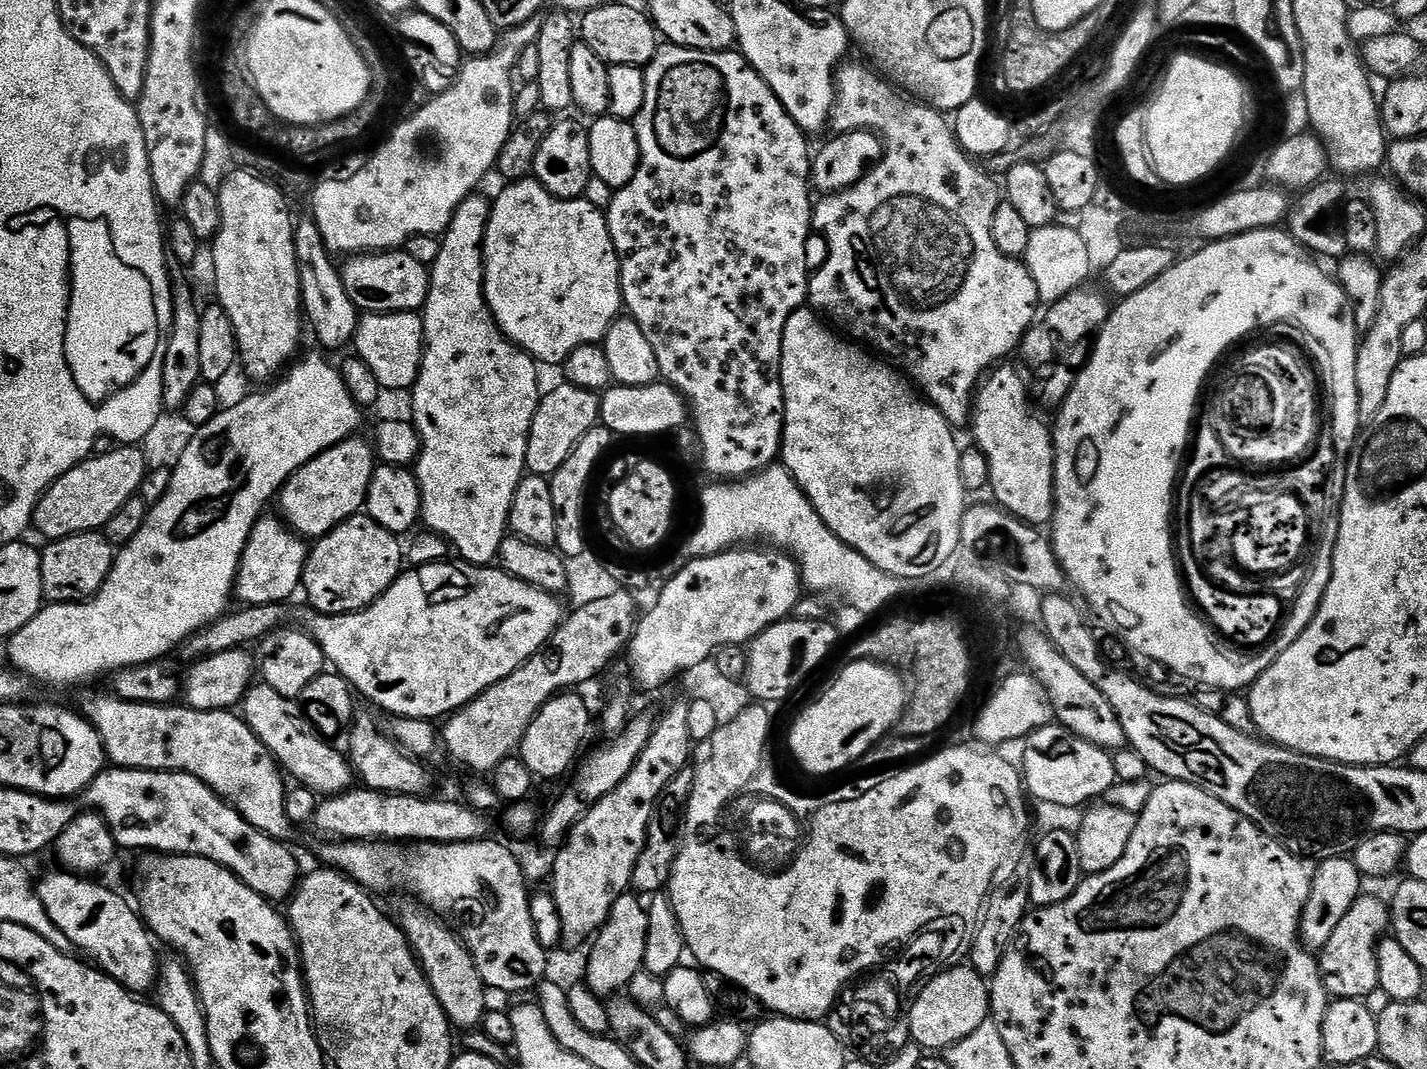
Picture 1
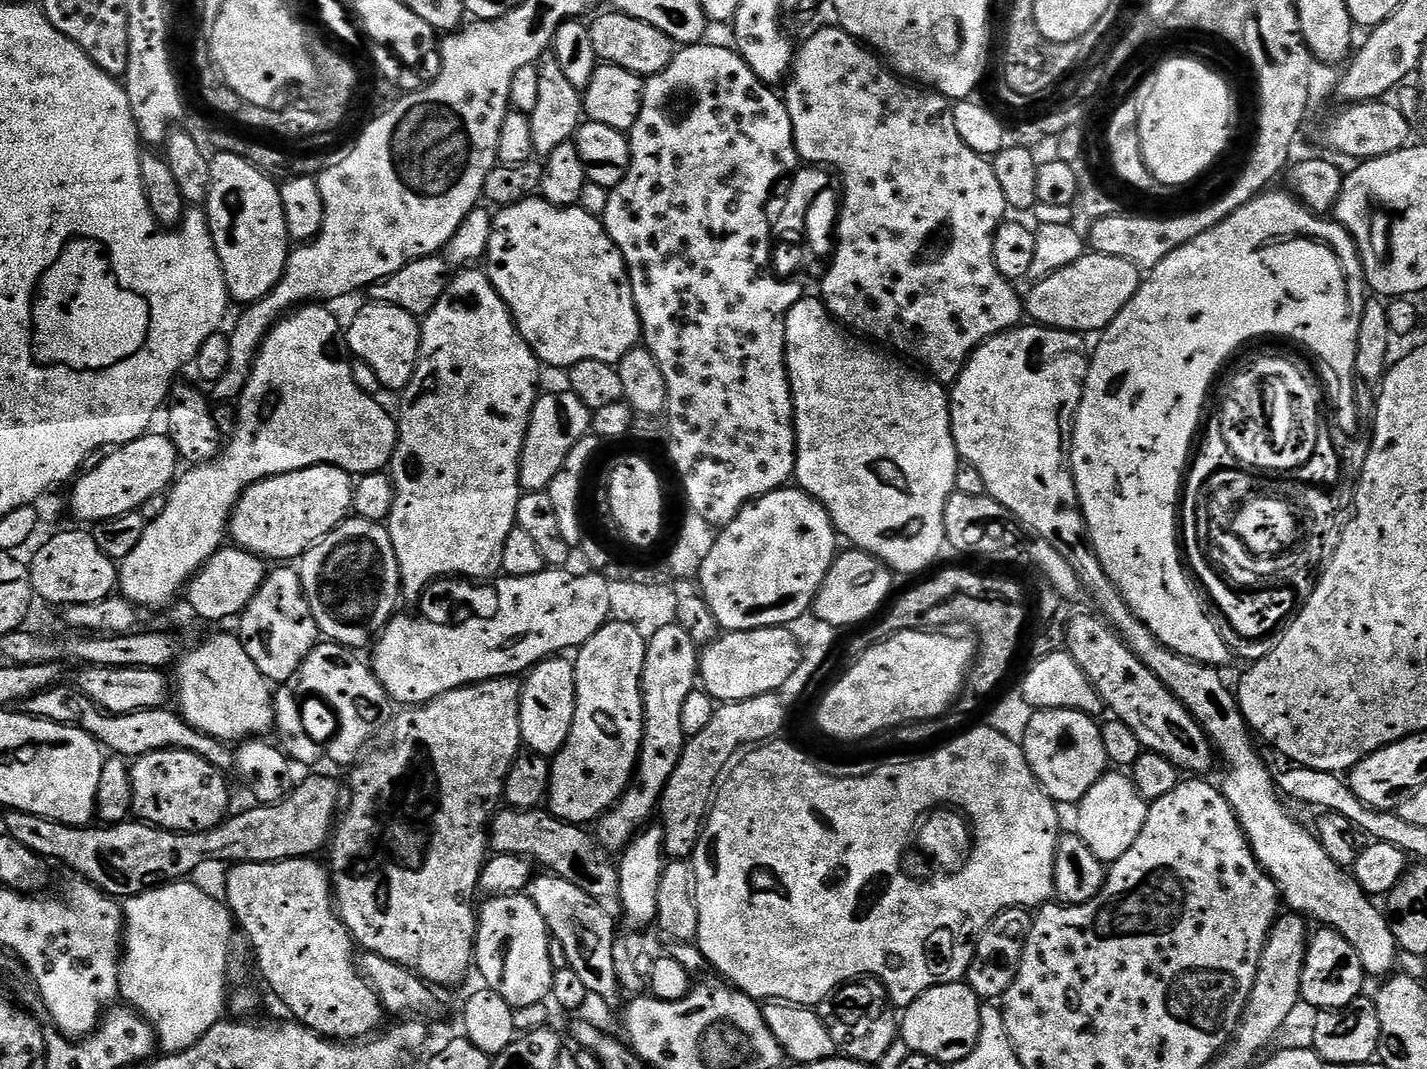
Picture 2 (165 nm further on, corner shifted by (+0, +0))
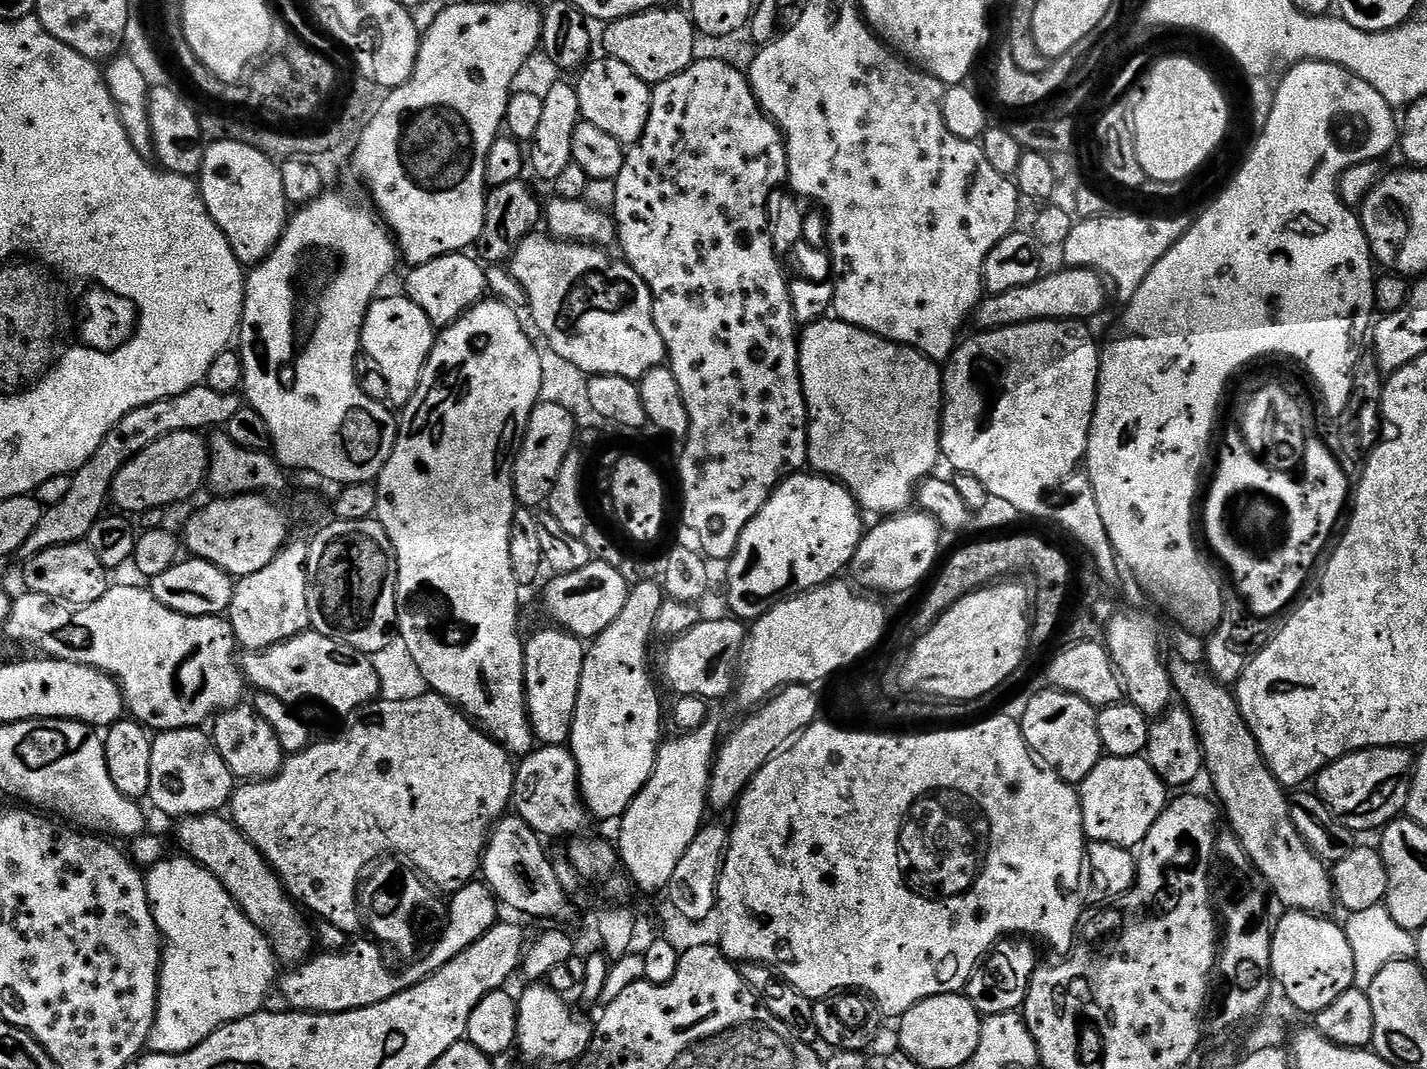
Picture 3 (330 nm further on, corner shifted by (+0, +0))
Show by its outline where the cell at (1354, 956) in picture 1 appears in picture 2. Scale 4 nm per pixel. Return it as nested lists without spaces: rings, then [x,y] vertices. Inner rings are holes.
[[[1324,926],[1311,933],[1306,962],[1302,966],[1302,982],[1300,983],[1300,999],[1312,1010],[1327,1010],[1329,1008],[1345,1008],[1354,1002],[1365,991],[1366,973],[1362,966],[1362,958],[1358,958],[1358,950],[1342,938],[1340,932]]]

